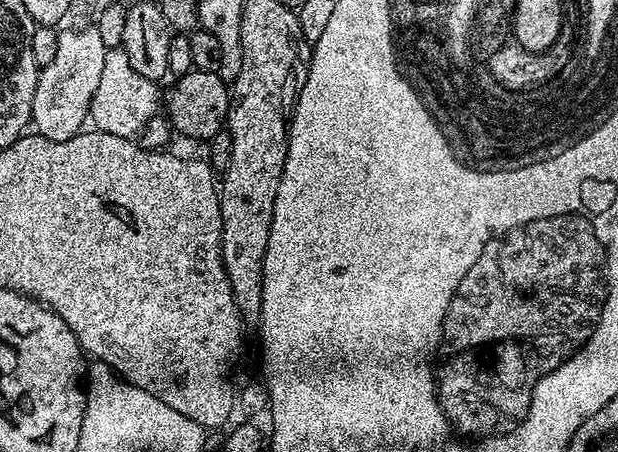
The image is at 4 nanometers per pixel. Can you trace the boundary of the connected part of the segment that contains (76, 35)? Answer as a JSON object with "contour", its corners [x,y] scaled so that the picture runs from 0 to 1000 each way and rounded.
{"contour":[[[154,60],[95,66],[94,115],[86,135],[70,146],[55,201],[50,274],[57,292],[83,312],[105,312],[138,283],[146,259],[152,201],[165,177],[165,139],[175,106],[165,95]]]}

